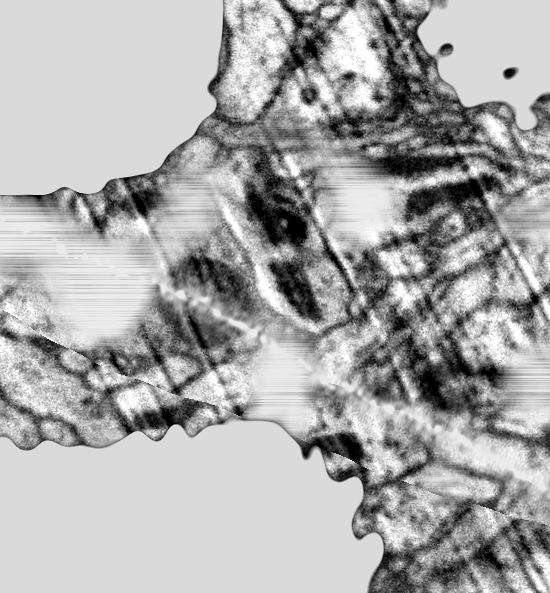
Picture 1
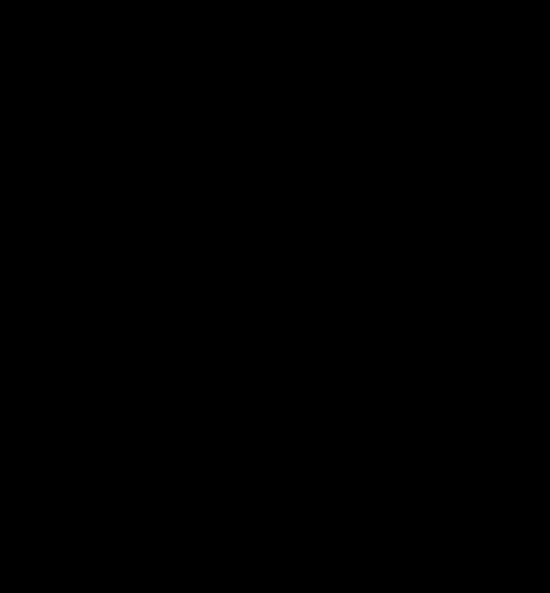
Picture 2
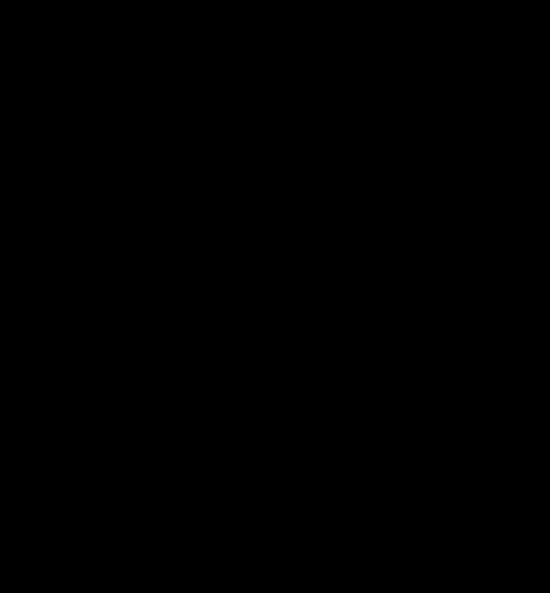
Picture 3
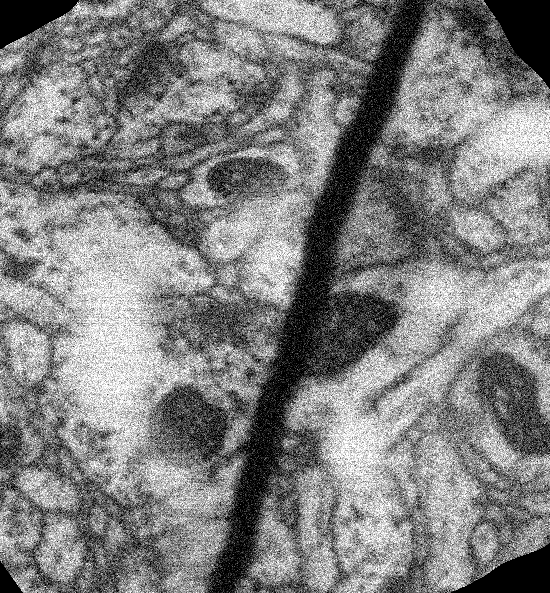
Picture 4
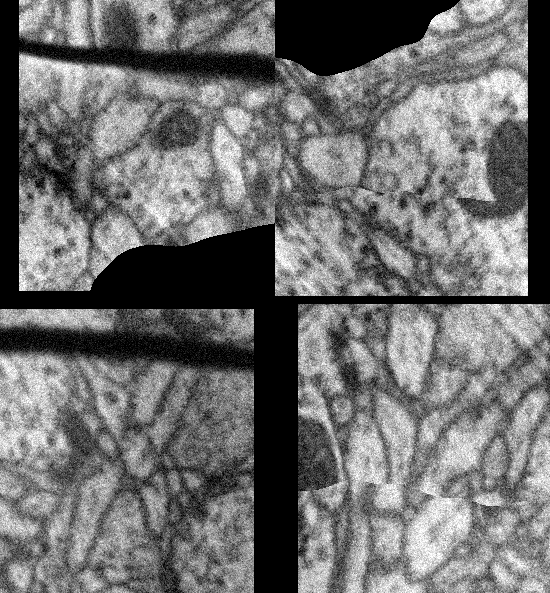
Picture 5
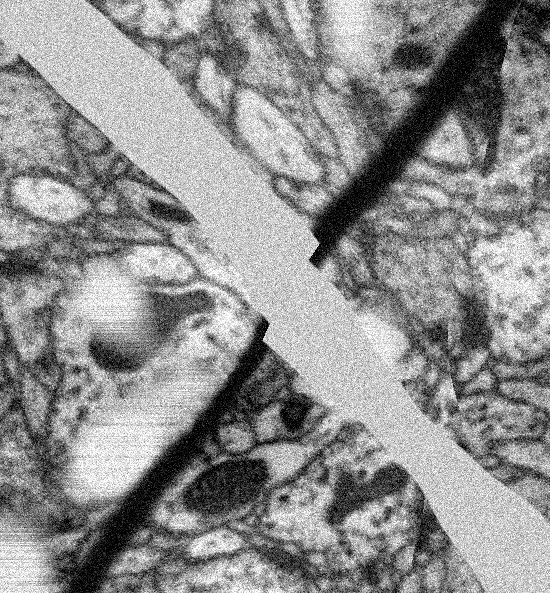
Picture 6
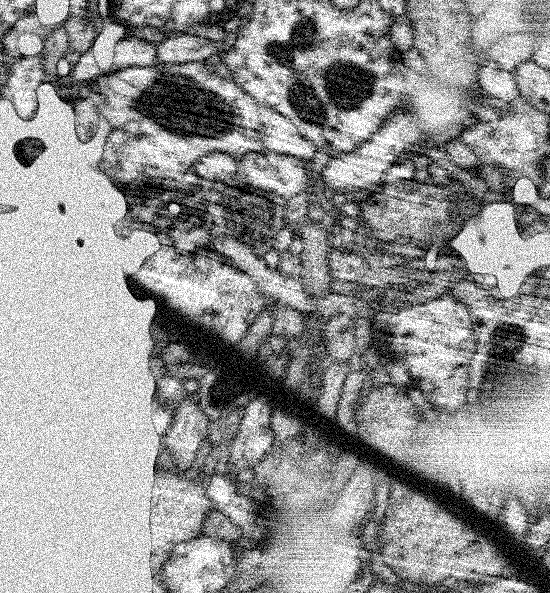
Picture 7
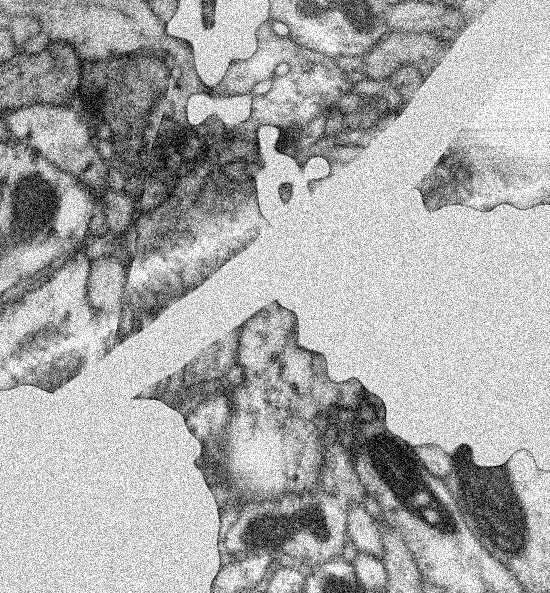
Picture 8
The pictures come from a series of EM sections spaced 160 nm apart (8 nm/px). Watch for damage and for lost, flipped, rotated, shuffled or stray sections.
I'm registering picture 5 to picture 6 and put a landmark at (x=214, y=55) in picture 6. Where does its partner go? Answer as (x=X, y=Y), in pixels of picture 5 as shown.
(x=517, y=490)

